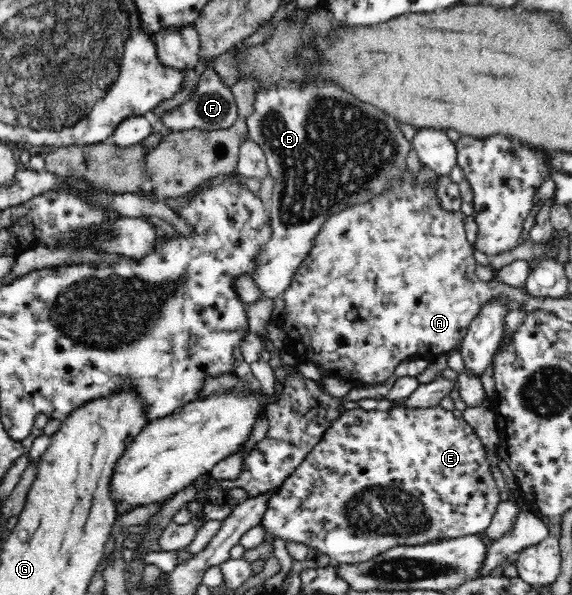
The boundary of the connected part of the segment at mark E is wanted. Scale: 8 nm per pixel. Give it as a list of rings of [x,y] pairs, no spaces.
[[[438,405],[413,409],[397,406],[391,407],[387,411],[380,411],[376,408],[367,411],[357,407],[343,412],[331,423],[331,427],[327,428],[325,435],[319,440],[319,443],[315,444],[311,453],[307,454],[297,469],[278,487],[274,496],[268,501],[268,508],[262,517],[262,524],[265,532],[269,531],[281,539],[303,543],[315,550],[319,549],[321,553],[328,555],[332,562],[338,563],[361,563],[399,545],[412,546],[431,541],[478,535],[484,533],[490,526],[497,505],[501,501],[500,491],[491,468],[491,465],[485,460],[483,442],[476,431],[463,418],[456,417],[451,410]]]

